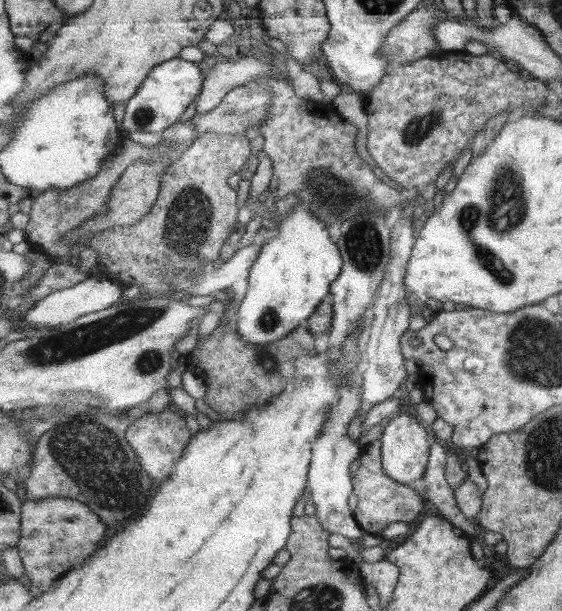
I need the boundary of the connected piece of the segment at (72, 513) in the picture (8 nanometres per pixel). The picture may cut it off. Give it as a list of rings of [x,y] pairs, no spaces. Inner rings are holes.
[[[46,497],[32,501],[23,499],[22,503],[21,533],[17,548],[26,577],[39,592],[43,592],[70,568],[79,567],[82,561],[94,554],[106,535],[106,525],[98,519],[94,511],[90,511],[88,505],[76,499]]]

